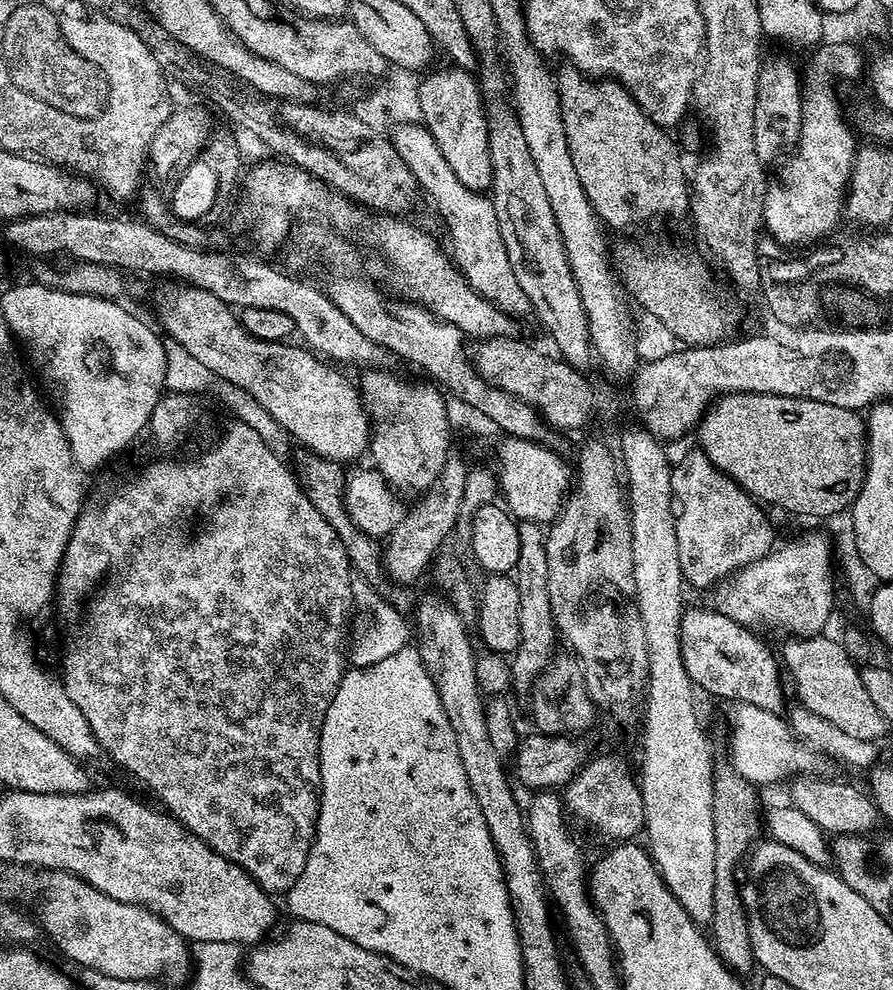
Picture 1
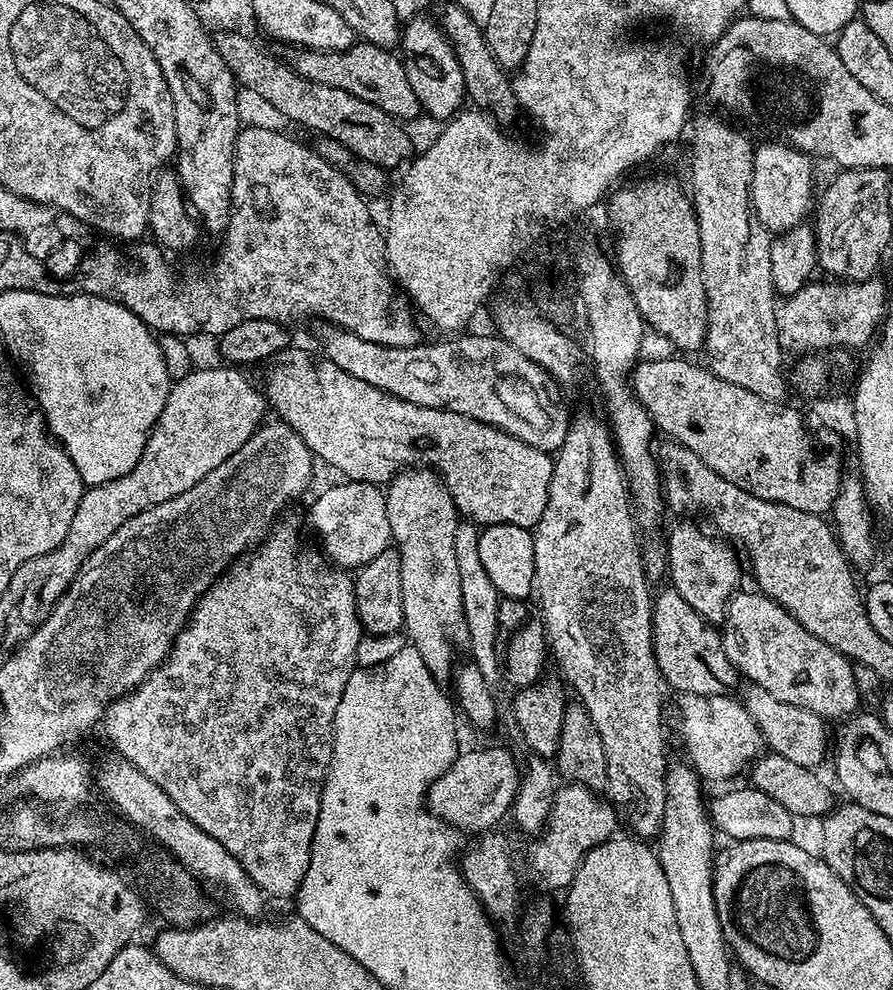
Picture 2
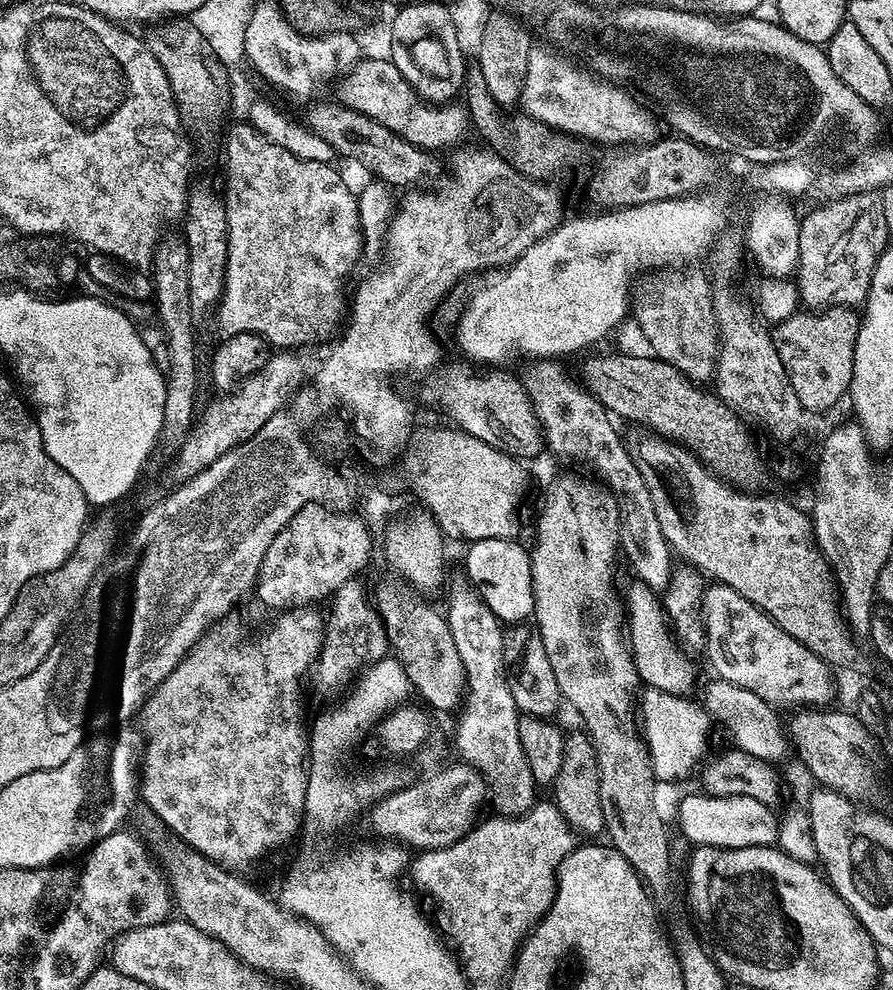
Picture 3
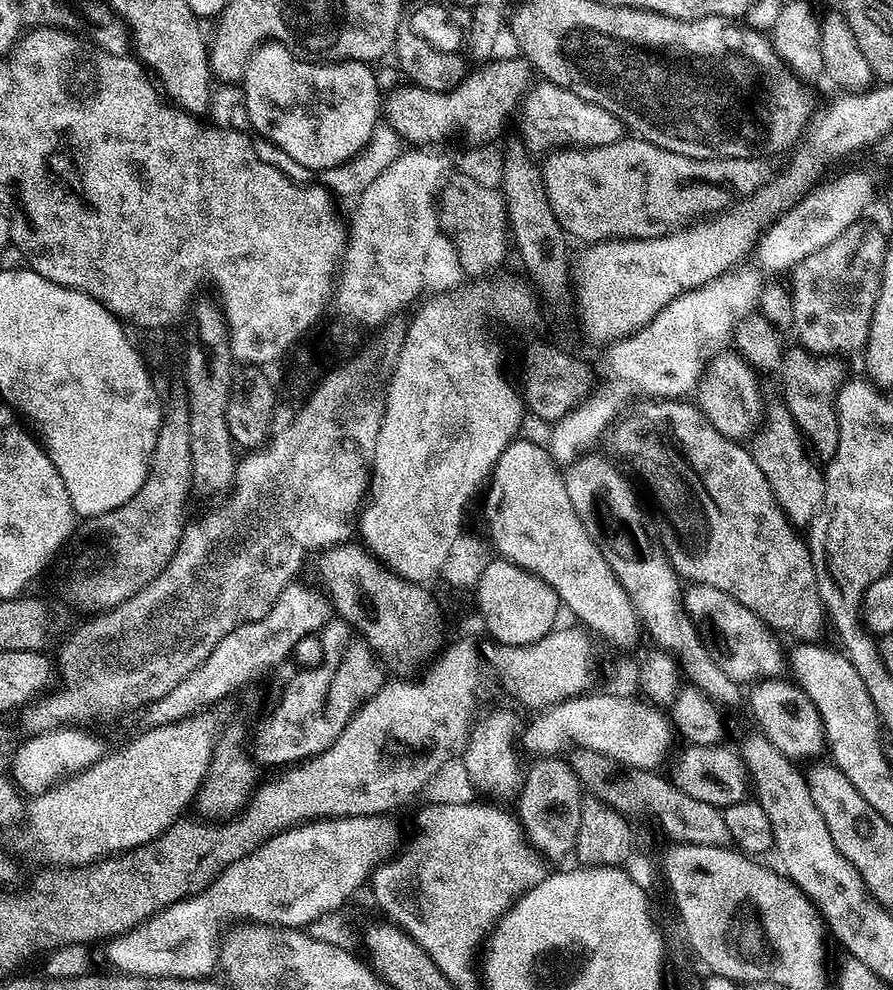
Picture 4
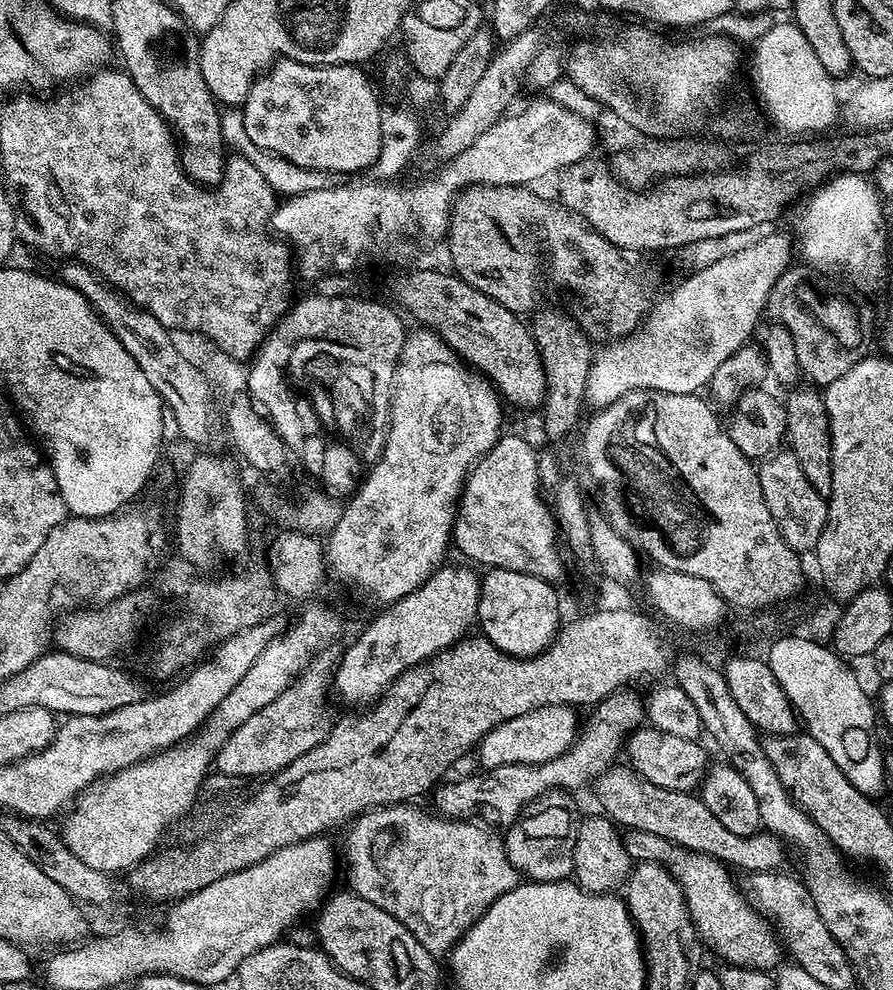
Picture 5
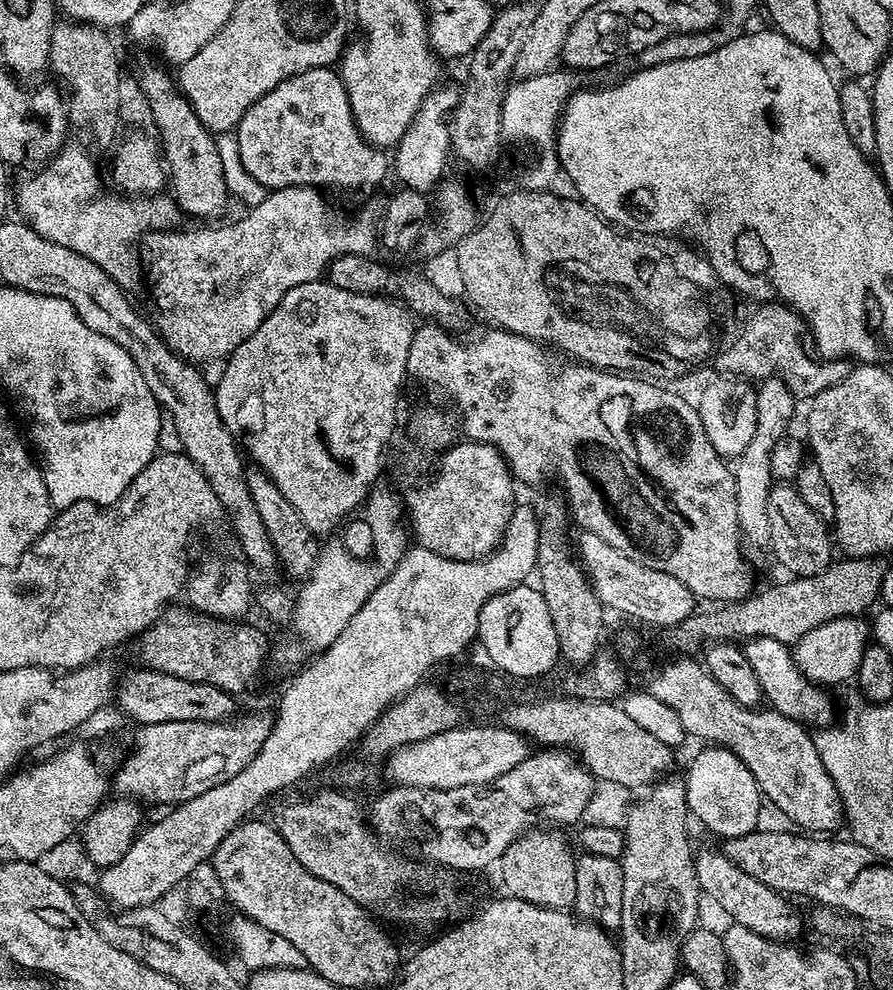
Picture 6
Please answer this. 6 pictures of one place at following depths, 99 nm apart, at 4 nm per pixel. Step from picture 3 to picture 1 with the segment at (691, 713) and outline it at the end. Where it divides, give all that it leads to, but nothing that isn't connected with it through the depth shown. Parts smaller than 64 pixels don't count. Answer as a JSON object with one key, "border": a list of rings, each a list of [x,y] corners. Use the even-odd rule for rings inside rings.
{"border":[[[739,702],[733,703],[728,712],[732,733],[728,736],[728,756],[732,759],[731,771],[753,786],[787,781],[797,774],[808,774],[818,759],[817,753],[793,735],[783,715],[762,710]]]}

